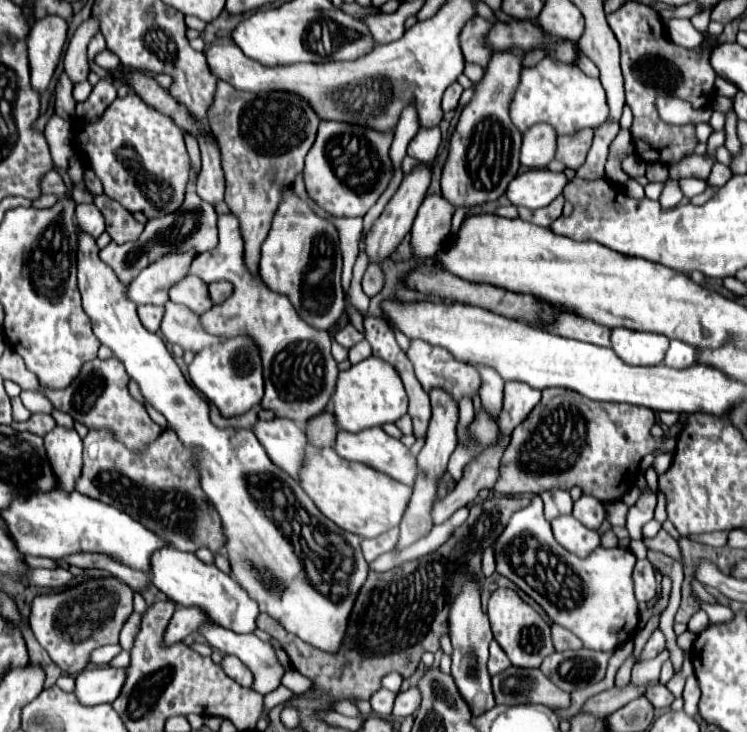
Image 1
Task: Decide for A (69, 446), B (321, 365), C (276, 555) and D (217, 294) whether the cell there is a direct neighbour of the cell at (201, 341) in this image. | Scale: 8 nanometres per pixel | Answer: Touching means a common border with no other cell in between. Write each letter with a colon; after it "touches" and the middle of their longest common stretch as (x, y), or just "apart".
A: apart
B: touches (208, 330)
C: touches (163, 338)
D: apart

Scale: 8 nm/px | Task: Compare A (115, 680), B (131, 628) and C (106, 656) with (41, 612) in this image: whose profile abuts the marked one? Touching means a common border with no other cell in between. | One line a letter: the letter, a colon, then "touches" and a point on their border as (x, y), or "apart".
A: touches (83, 669)
B: touches (123, 625)
C: touches (99, 647)

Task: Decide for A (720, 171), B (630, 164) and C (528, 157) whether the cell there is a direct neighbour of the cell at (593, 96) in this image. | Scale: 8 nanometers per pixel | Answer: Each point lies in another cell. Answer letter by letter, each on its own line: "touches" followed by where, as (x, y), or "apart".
A: apart
B: apart
C: touches (543, 122)

